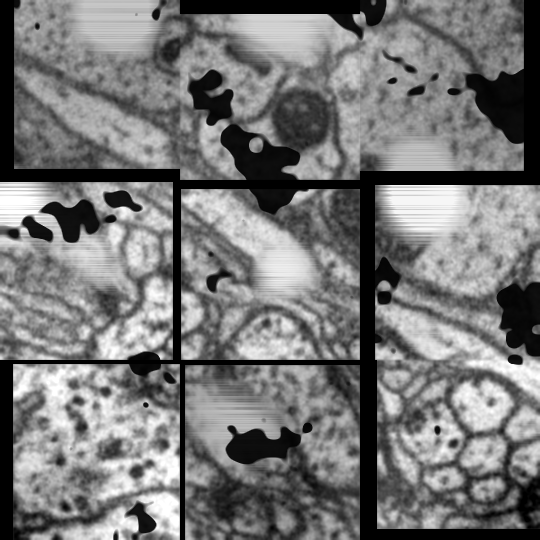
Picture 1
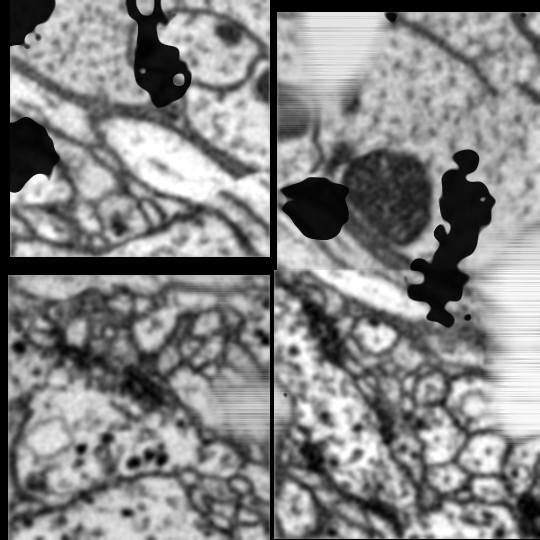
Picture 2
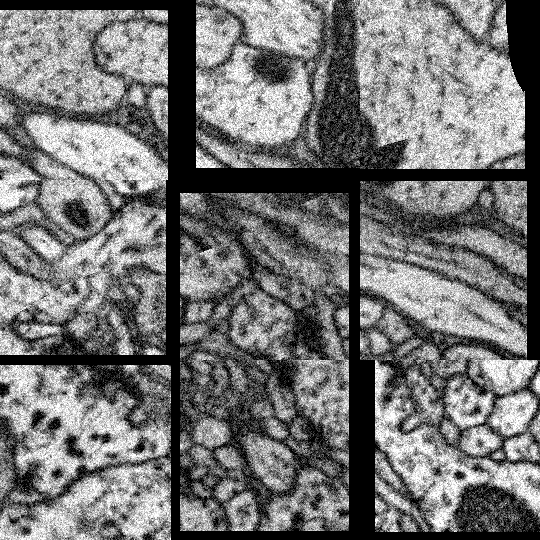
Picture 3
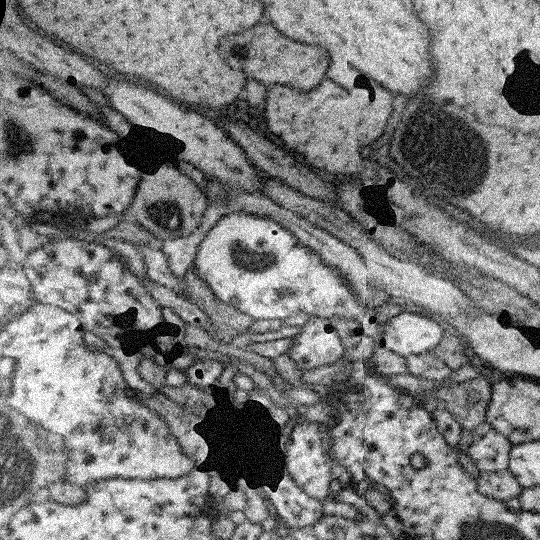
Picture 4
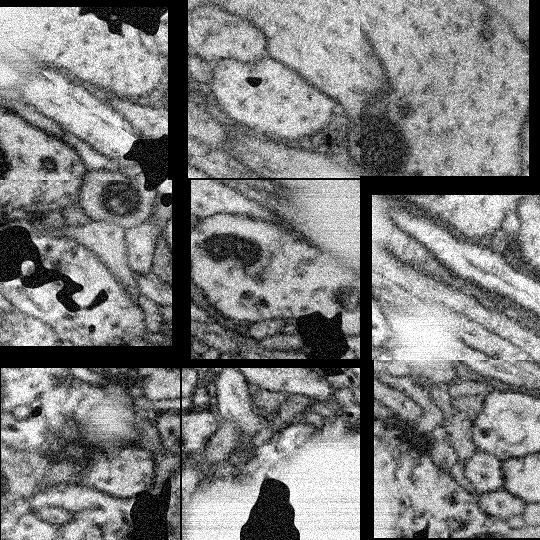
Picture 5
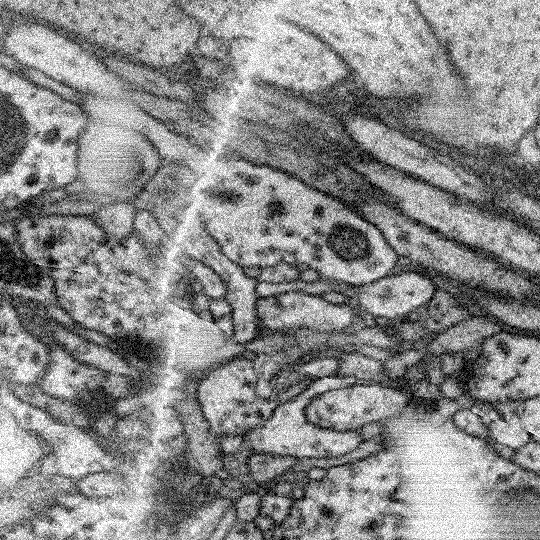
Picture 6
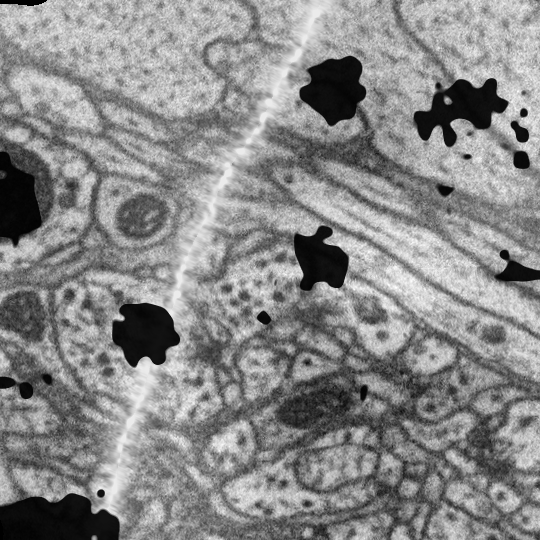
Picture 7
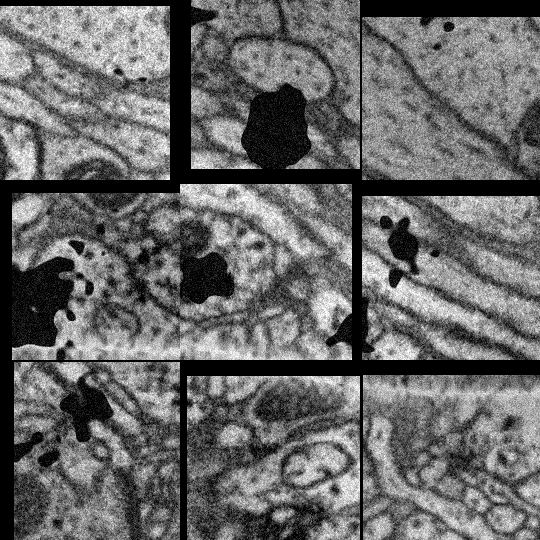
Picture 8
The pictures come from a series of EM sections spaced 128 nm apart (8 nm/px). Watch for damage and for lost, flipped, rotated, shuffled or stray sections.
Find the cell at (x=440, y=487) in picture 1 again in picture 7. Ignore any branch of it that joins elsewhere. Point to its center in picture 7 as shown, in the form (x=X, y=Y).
(x=532, y=518)

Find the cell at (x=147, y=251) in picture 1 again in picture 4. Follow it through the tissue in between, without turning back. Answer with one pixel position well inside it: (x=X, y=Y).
(x=170, y=204)

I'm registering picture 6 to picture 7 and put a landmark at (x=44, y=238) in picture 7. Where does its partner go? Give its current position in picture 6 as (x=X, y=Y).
(x=25, y=181)

